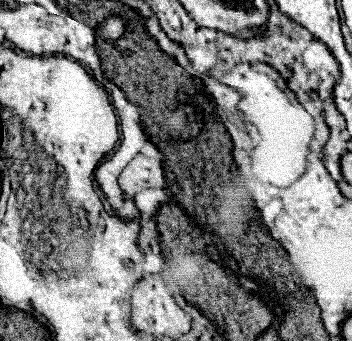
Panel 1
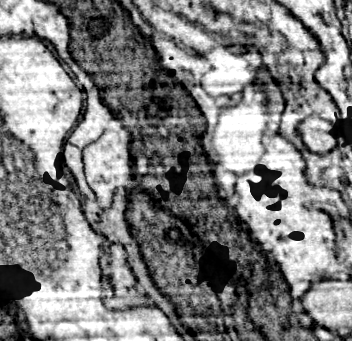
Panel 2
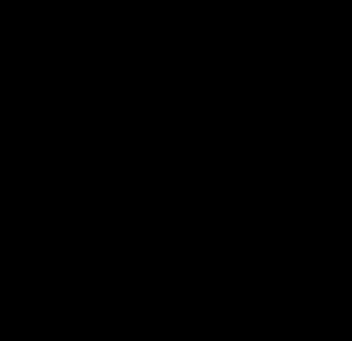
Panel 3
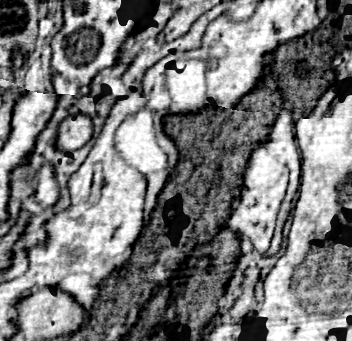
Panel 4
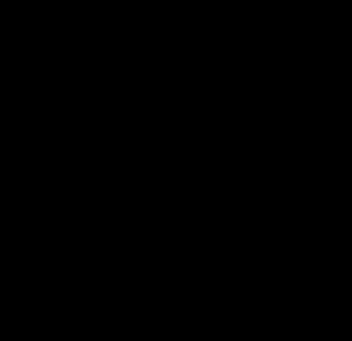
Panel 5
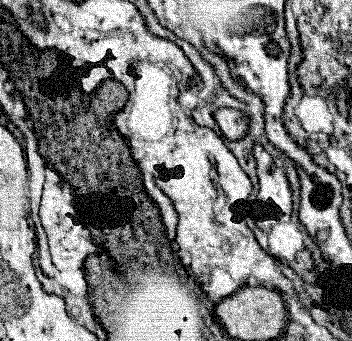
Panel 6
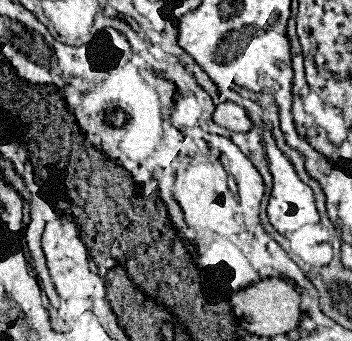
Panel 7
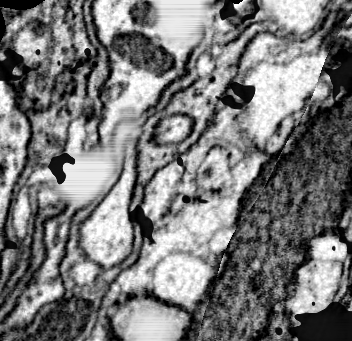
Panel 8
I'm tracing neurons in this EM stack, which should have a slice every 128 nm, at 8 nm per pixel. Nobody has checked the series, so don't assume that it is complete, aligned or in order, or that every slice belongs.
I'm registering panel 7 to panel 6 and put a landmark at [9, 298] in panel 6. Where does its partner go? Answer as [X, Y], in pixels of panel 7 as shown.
[29, 327]

